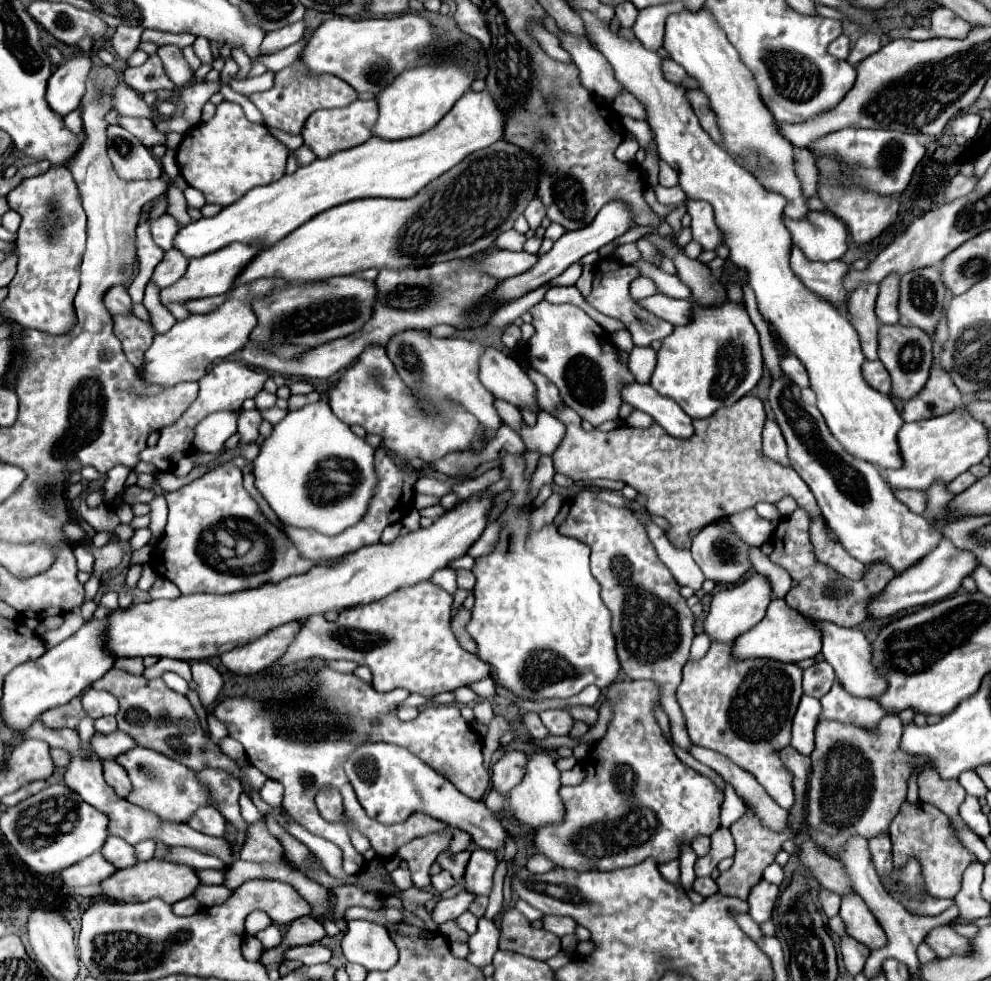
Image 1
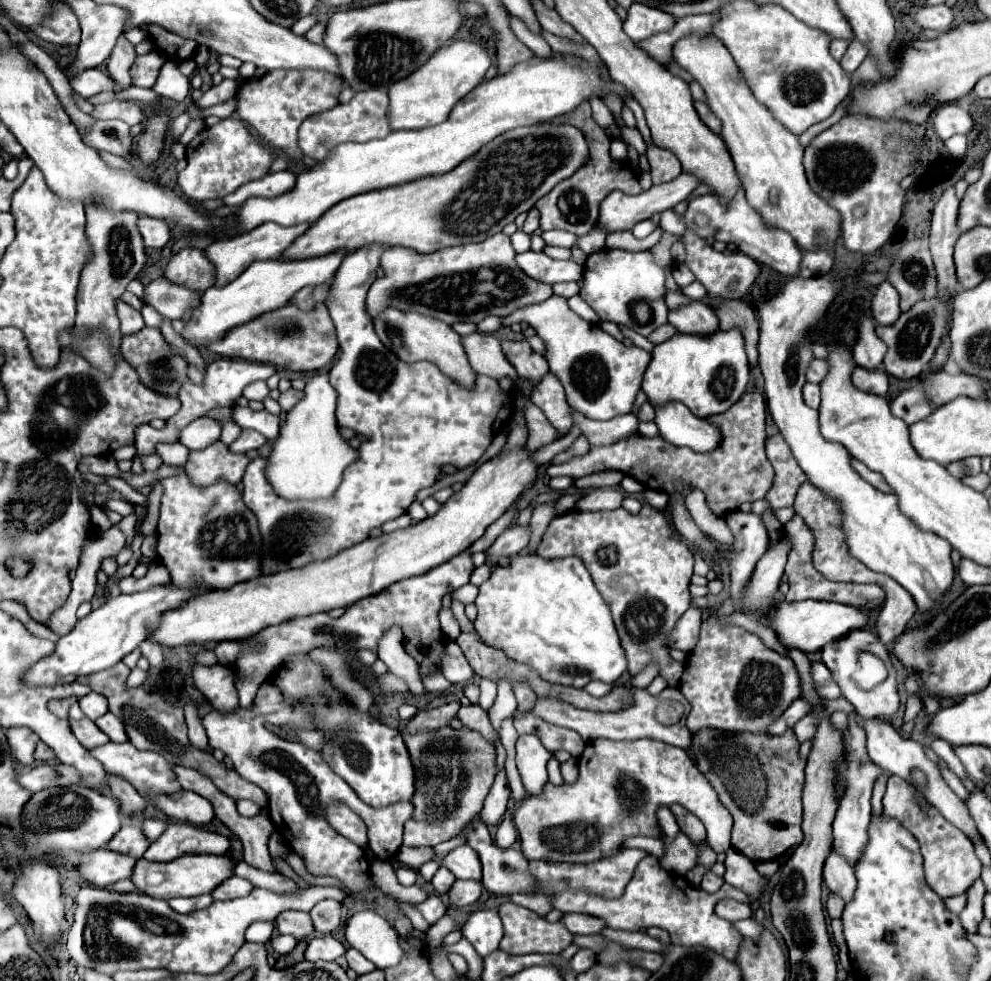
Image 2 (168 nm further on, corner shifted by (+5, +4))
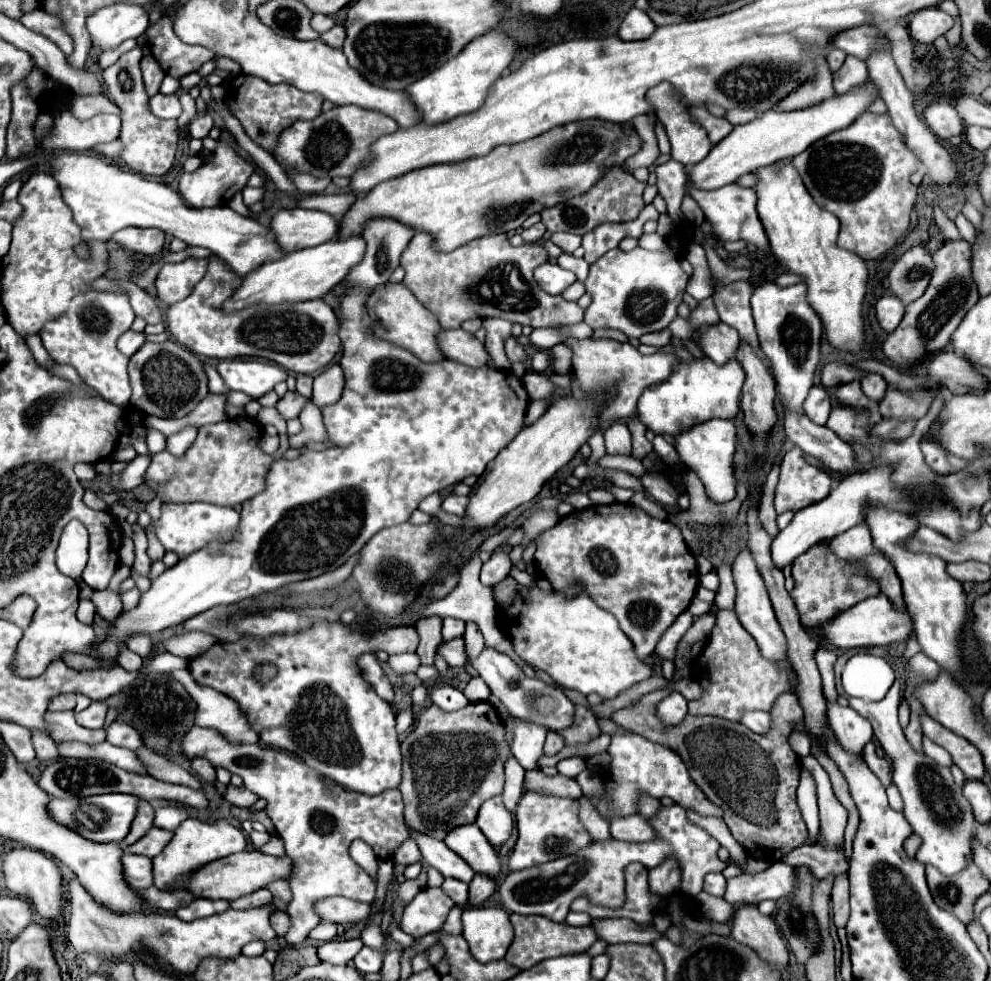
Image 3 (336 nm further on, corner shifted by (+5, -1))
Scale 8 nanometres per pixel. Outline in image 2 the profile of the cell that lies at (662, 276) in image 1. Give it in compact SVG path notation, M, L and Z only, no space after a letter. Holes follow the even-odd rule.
M691 282L689 286L683 286L681 292L683 292L687 298L691 298L691 300L703 300L703 296L707 294L705 286L699 284L699 282Z

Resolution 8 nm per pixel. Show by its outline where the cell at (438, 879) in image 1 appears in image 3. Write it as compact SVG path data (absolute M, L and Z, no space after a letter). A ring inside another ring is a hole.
M447 877L445 881L443 881L443 885L441 885L441 889L457 903L457 905L467 905L467 891L469 891L469 885L467 883L463 883L463 881L459 881L459 879L451 879L451 877Z

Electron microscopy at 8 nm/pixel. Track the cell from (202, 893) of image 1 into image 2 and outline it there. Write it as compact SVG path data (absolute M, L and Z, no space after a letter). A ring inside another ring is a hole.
M231 876L231 878L227 878L227 882L221 882L219 888L215 888L211 894L213 894L213 900L233 900L233 898L249 894L251 888L253 888L253 884L249 880Z

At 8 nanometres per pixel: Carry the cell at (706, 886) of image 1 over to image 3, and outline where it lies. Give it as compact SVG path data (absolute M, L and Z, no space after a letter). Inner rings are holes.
M709 873L705 877L703 891L709 893L709 895L715 895L715 897L723 897L725 895L723 893L725 891L725 877L723 877L723 873Z

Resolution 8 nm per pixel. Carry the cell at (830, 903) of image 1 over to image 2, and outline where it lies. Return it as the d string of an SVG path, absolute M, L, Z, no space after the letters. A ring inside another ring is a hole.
M829 894L825 908L827 908L827 914L829 914L831 918L839 918L841 912L843 912L843 908L845 908L845 902L843 902L837 894Z

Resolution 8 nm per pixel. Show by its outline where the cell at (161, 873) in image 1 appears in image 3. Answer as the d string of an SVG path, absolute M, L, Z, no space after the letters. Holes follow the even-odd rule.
M243 851L243 853L235 853L235 855L227 855L223 859L217 859L215 863L209 863L207 867L201 867L185 881L185 885L187 885L185 889L203 899L233 901L251 891L267 887L267 883L273 883L275 879L289 879L291 871L293 871L293 863L287 855L273 857L273 855L265 855L261 851Z

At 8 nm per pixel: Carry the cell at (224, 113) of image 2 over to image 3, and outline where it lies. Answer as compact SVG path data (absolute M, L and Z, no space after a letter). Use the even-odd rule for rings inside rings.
M199 115L197 119L193 119L189 123L189 135L197 137L197 139L203 139L211 131L211 127L213 127L213 119L207 119L207 115Z

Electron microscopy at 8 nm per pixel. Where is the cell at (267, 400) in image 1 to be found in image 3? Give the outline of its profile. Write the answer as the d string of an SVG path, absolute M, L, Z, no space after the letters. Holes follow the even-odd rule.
M263 407L261 411L259 411L259 415L257 415L257 419L263 423L263 425L275 425L277 427L277 431L281 433L281 435L287 434L287 425L285 425L285 421L277 415L277 411L271 407Z

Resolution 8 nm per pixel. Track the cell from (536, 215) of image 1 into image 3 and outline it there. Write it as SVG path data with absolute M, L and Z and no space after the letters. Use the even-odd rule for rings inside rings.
M537 223L537 225L529 227L529 229L525 229L525 231L521 233L521 237L525 239L525 243L535 243L535 241L539 241L539 239L543 237L543 233L545 233L543 223Z

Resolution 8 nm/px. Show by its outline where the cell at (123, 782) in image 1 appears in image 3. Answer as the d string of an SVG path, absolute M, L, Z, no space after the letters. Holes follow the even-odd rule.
M141 801L141 803L139 803L137 817L135 817L135 821L133 821L133 825L131 825L129 835L123 839L123 845L131 845L131 843L139 841L139 839L153 827L153 819L155 819L153 807L151 807L147 801Z

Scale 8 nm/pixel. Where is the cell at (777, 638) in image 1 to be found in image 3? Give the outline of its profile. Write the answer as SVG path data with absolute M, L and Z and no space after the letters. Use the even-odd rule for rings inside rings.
M879 593L875 597L867 597L865 601L857 603L855 607L843 611L835 619L831 619L829 623L823 623L819 629L825 633L825 637L831 645L841 647L841 649L887 647L891 643L905 641L913 631L913 621L911 621L911 615L907 609L895 611L895 605L887 599L887 595Z

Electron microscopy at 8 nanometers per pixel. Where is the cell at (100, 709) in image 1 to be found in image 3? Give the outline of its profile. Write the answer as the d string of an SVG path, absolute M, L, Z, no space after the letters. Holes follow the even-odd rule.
M95 701L87 709L77 713L77 723L87 729L101 729L105 723L105 715L107 715L107 705L101 701Z

